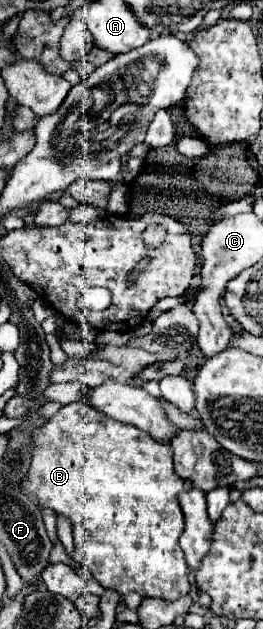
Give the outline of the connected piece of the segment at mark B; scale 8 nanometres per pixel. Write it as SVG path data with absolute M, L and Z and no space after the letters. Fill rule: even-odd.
M83 401L69 403L69 405L61 407L51 417L51 421L47 421L45 425L33 429L31 443L33 443L31 465L29 465L27 477L21 483L21 489L23 489L25 495L29 495L33 501L37 501L39 507L53 509L53 511L57 511L59 515L63 515L63 517L67 517L71 521L73 533L75 533L75 561L83 563L103 587L115 587L121 595L139 593L143 597L159 597L159 599L165 599L165 601L175 601L175 599L179 599L179 597L189 593L189 579L187 579L189 567L185 561L184 553L179 547L179 535L183 531L183 513L181 513L181 507L177 503L177 493L189 489L191 483L183 481L183 479L179 479L175 475L175 471L173 471L173 455L171 455L171 451L169 451L169 447L165 443L155 441L147 431L141 431L135 425L109 419L105 413L101 413L101 411L93 409L93 407L87 407Z

